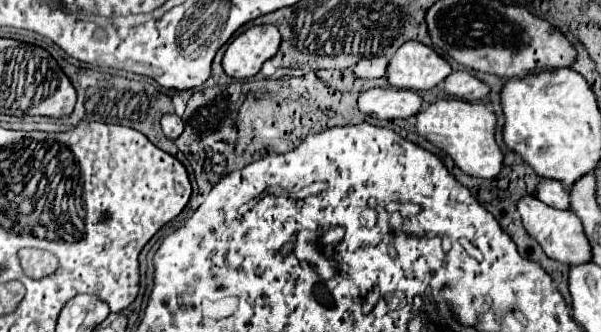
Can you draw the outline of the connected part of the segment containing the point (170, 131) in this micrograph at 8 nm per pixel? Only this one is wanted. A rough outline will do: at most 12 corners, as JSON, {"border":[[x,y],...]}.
{"border":[[177,114],[161,118],[163,134],[171,140],[183,132],[183,120]]}

